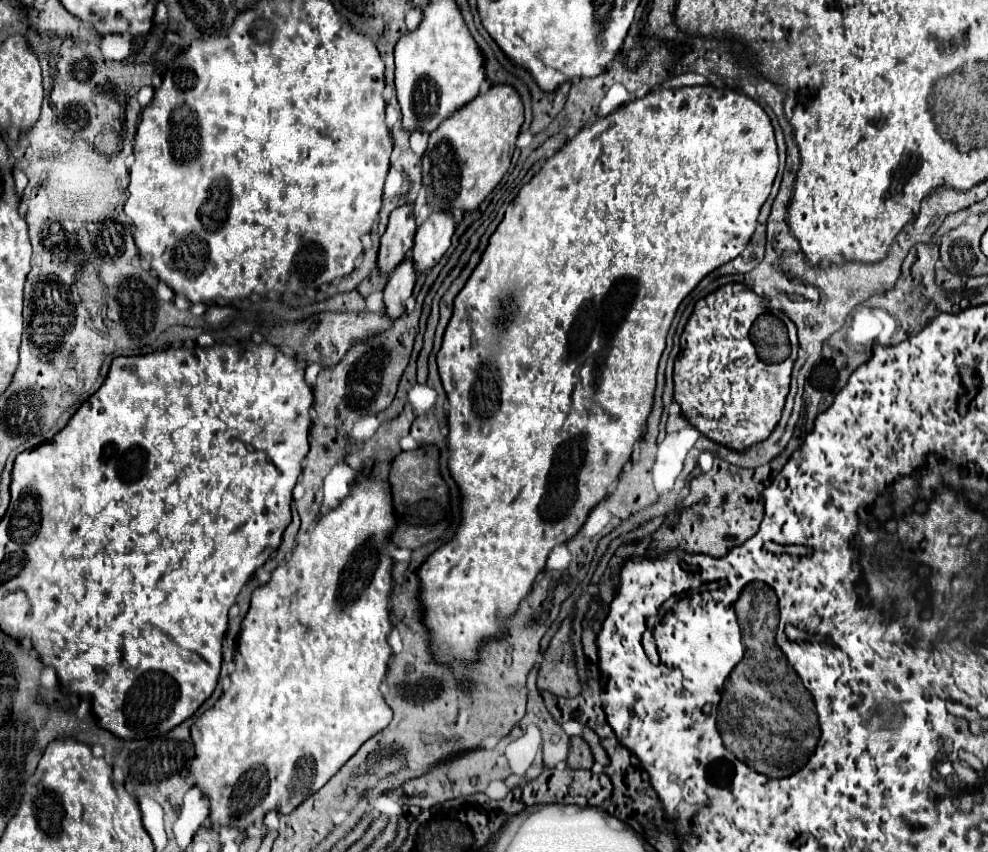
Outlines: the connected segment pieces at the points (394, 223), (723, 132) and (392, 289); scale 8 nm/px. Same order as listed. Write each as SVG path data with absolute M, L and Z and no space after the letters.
M400 206L390 214L388 228L380 240L378 252L378 270L390 274L412 250L416 234L414 210L412 206Z
M711 84L682 86L650 92L644 98L620 106L610 116L596 120L590 128L580 130L568 144L562 146L560 152L544 162L542 170L528 184L524 184L518 196L508 204L504 220L490 236L490 244L482 254L480 264L454 298L454 314L436 356L450 404L448 470L462 496L462 520L456 534L434 550L418 570L420 604L422 624L430 632L430 652L434 662L448 666L454 676L460 678L464 688L468 688L464 668L480 660L480 648L486 640L498 640L504 636L506 620L518 612L518 606L532 590L536 576L544 570L552 548L576 536L590 510L614 490L624 464L630 460L634 444L646 432L646 420L654 402L658 362L680 302L704 276L734 260L746 248L750 236L754 234L758 212L770 196L776 172L778 150L774 128L768 114L752 98L731 89L712 88Z
M404 260L400 268L396 268L390 274L388 284L384 288L384 306L386 306L386 316L390 316L390 320L396 320L404 314L406 300L412 294L414 282L416 282L416 272L410 260Z

